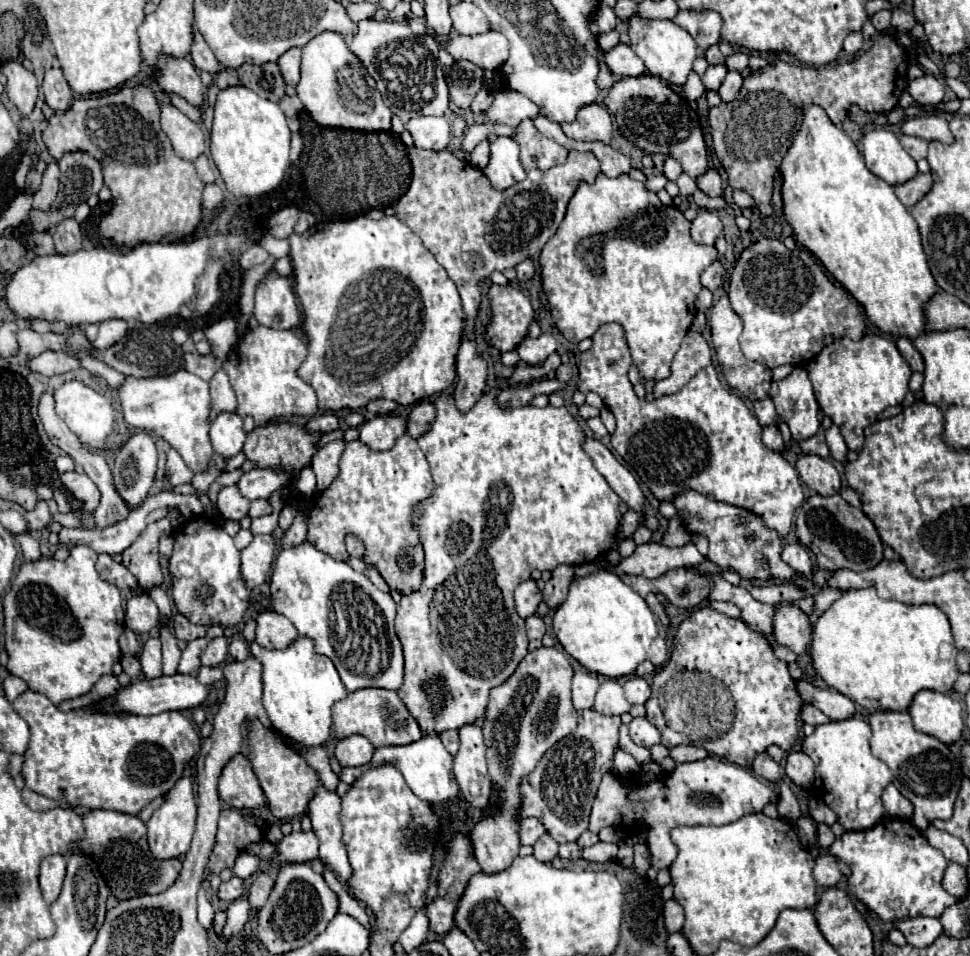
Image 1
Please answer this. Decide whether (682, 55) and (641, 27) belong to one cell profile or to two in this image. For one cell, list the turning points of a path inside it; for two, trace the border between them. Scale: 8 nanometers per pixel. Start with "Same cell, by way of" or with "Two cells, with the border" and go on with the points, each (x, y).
Same cell, by way of (662, 45)

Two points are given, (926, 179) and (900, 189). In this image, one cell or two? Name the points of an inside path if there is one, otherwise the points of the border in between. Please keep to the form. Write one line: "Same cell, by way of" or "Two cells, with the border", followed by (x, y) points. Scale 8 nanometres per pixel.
Same cell, by way of (913, 185)

